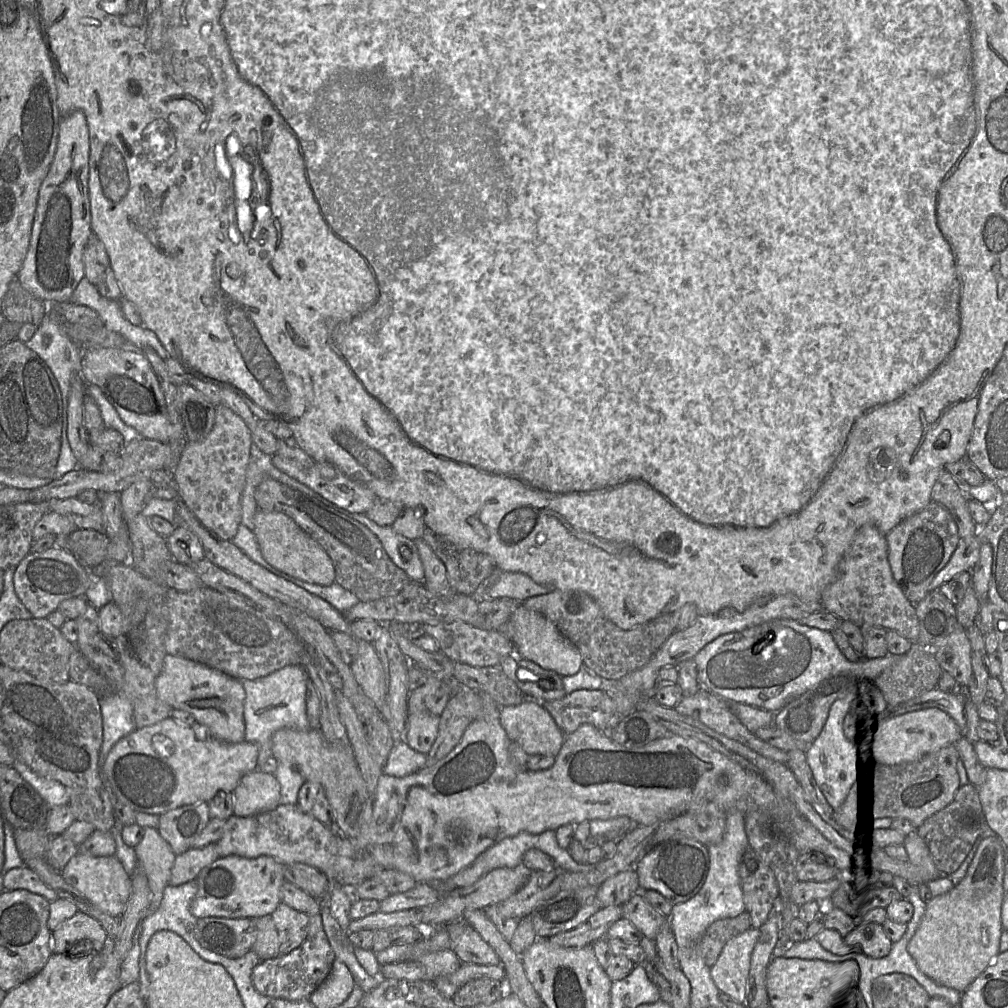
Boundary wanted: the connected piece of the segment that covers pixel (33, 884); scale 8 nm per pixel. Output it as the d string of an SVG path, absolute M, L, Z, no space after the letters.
M27 865L3 872L3 887L4 890L25 889L43 896L49 902L59 897L58 894L52 888L48 887Z

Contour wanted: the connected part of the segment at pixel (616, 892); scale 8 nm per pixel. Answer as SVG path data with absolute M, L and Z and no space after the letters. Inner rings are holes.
M634 867L609 877L598 886L597 899L602 907L621 906L641 891Z

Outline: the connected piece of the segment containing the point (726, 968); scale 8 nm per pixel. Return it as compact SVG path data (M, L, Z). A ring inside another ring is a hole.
M752 927L734 936L711 967L711 977L720 992L745 1005L751 956L759 936L760 929Z

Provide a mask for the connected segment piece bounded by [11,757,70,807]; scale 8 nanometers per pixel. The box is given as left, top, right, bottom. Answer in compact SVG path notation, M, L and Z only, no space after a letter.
M16 757L11 766L41 795L50 807L69 804L69 793L66 787L58 781L36 775L26 764Z

